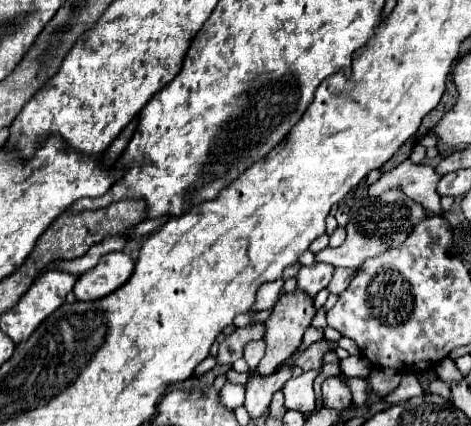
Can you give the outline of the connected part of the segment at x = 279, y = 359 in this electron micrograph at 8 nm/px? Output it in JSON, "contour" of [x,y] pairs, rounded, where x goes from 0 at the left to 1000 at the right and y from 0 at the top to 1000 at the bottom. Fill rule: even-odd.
{"contour":[[[639,683],[601,692],[601,697],[588,707],[588,716],[584,716],[575,744],[563,754],[563,763],[567,763],[567,782],[563,782],[567,829],[563,829],[563,838],[554,843],[550,862],[533,871],[533,880],[558,880],[558,885],[580,880],[580,876],[588,871],[588,862],[592,862],[601,847],[609,847],[609,843],[626,829],[626,819],[635,815],[635,805],[639,805],[639,796],[643,796],[648,772],[660,763],[665,739],[669,739],[669,721],[665,721],[665,702],[660,702],[656,692],[648,692],[648,688],[639,688]]]}

